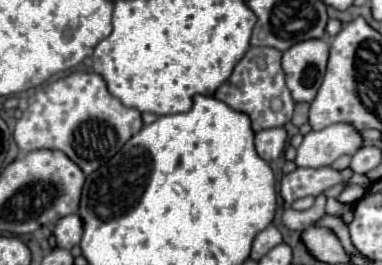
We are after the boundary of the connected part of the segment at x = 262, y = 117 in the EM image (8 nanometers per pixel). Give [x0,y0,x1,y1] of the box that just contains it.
[216,47,294,131]

